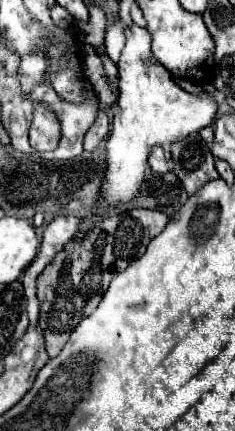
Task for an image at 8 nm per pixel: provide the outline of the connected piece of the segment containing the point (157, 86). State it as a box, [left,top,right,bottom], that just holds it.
[93,27,219,215]

